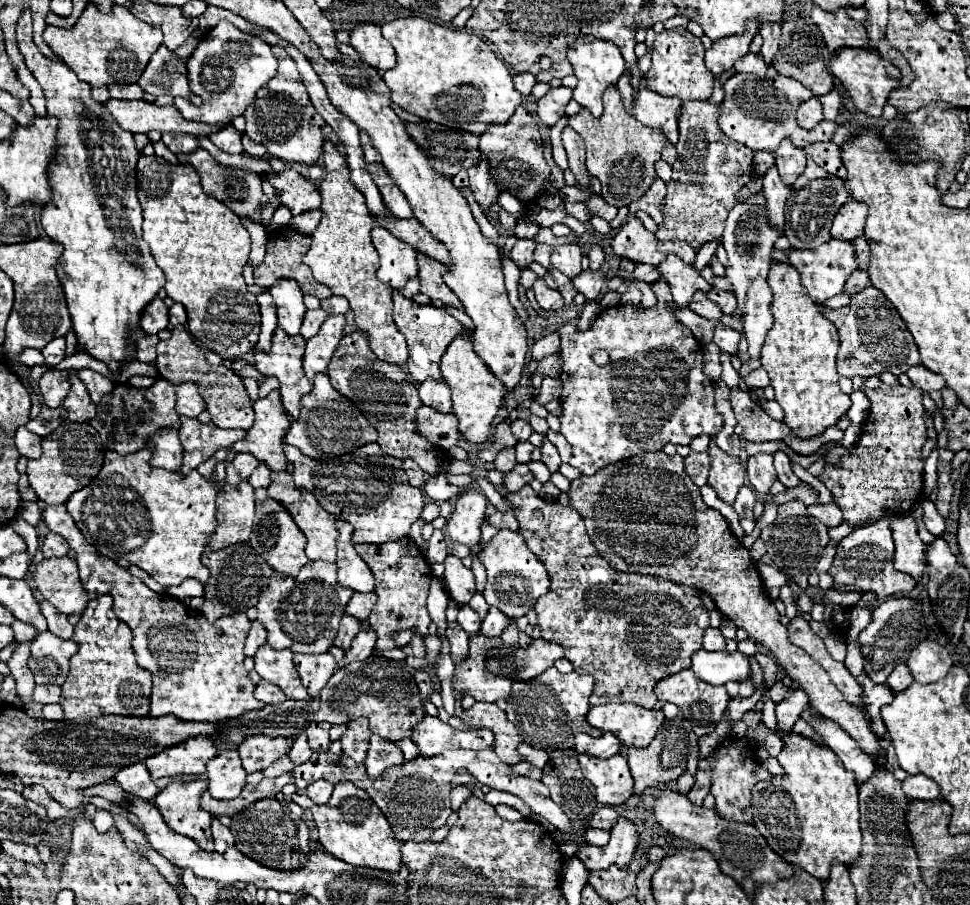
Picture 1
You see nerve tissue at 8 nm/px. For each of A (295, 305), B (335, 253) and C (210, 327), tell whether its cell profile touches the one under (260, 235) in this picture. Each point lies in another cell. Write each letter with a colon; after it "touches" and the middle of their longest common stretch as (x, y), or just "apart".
A: apart
B: apart
C: touches (248, 235)

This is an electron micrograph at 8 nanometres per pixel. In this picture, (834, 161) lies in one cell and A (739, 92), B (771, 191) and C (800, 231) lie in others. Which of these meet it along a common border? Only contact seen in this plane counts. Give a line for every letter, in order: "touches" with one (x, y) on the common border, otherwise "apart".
A: touches (816, 141)
B: apart
C: touches (823, 169)

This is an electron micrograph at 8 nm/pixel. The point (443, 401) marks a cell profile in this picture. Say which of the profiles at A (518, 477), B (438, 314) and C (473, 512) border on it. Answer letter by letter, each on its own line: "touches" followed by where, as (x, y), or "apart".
A: apart
B: touches (430, 379)
C: apart

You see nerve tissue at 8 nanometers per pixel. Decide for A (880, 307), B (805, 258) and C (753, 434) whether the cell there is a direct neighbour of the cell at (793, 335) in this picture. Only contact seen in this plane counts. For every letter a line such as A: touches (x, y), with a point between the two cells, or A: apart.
A: touches (838, 337)
B: touches (802, 284)
C: touches (787, 426)

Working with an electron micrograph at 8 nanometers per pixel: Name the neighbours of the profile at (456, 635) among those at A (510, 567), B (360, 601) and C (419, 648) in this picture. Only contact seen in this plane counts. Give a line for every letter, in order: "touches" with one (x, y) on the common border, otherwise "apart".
A: apart
B: apart
C: apart

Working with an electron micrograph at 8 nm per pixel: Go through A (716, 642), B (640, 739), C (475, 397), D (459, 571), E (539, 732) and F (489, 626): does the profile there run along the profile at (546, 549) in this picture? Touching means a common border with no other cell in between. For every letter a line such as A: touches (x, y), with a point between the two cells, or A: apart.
A: touches (703, 635)
B: touches (624, 702)
C: apart
D: apart
E: touches (593, 684)
F: apart

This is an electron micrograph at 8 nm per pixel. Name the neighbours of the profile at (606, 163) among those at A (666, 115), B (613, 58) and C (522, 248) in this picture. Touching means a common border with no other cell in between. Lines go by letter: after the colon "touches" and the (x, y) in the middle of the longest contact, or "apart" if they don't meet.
A: touches (650, 127)
B: touches (603, 104)
C: apart

